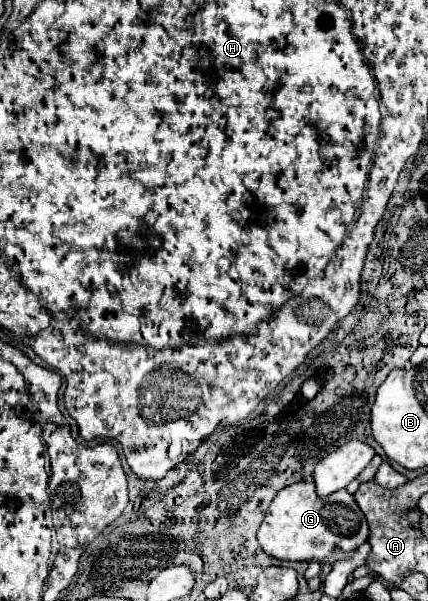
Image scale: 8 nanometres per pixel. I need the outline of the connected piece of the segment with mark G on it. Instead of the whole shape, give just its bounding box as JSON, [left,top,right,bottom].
[258,482,368,562]

